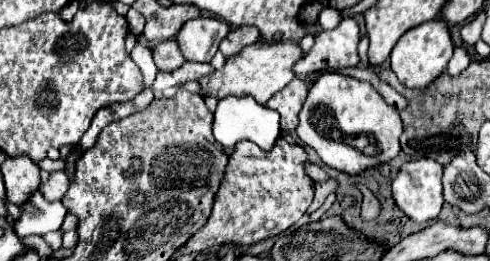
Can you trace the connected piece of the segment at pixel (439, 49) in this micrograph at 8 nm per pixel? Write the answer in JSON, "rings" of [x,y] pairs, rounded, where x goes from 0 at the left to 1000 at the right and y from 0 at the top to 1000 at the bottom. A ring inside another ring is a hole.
{"rings":[[[880,77],[859,100],[847,100],[822,130],[822,146],[806,169],[798,199],[798,268],[814,299],[818,322],[835,337],[867,337],[888,307],[896,284],[904,284],[920,207],[924,207],[924,161],[912,115],[912,92],[904,77]]]}

